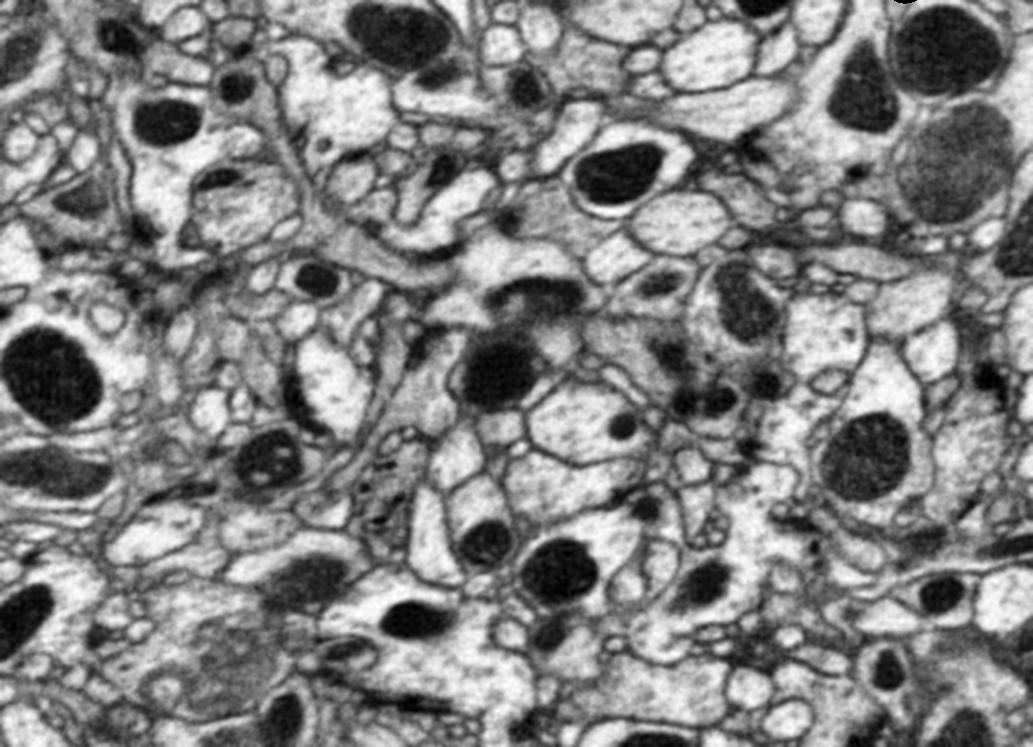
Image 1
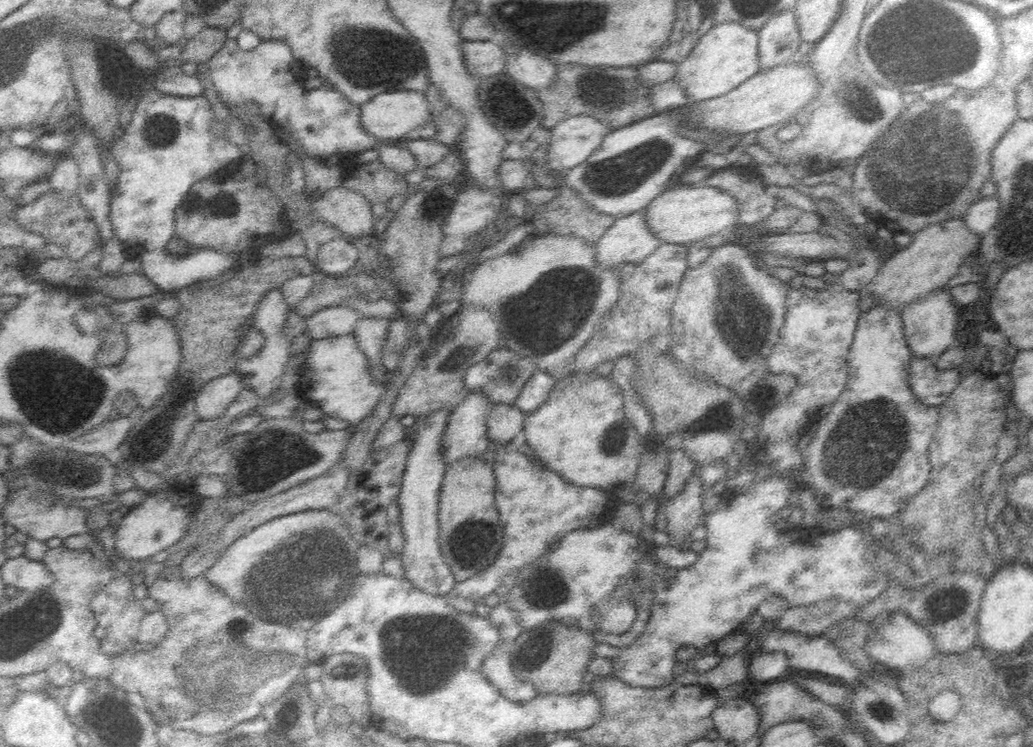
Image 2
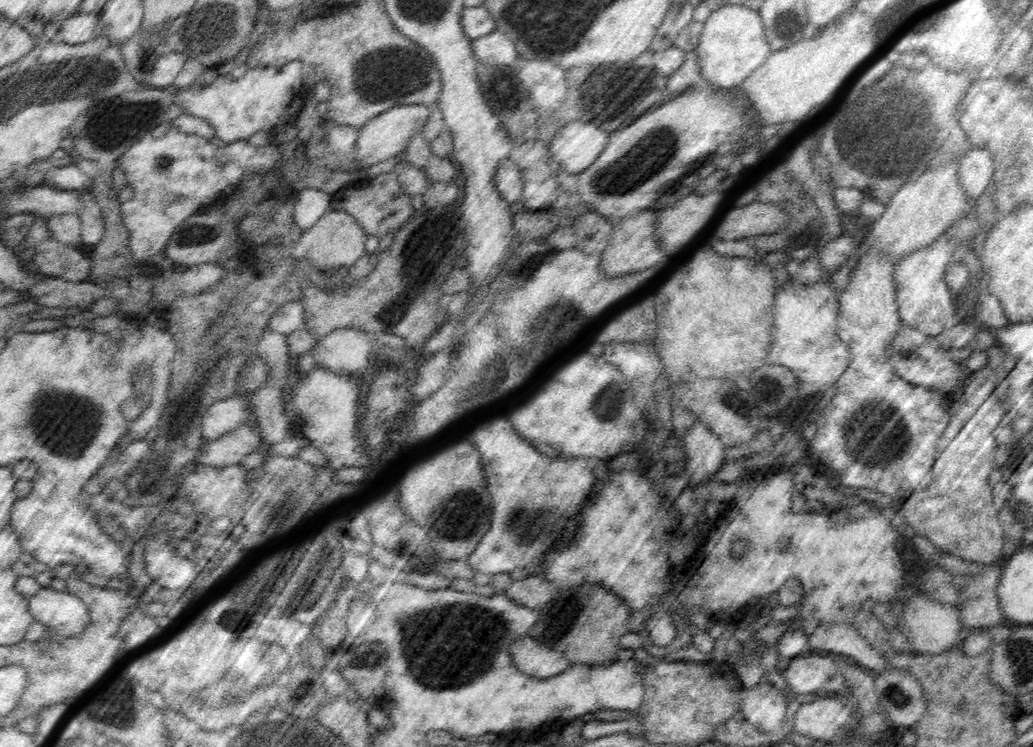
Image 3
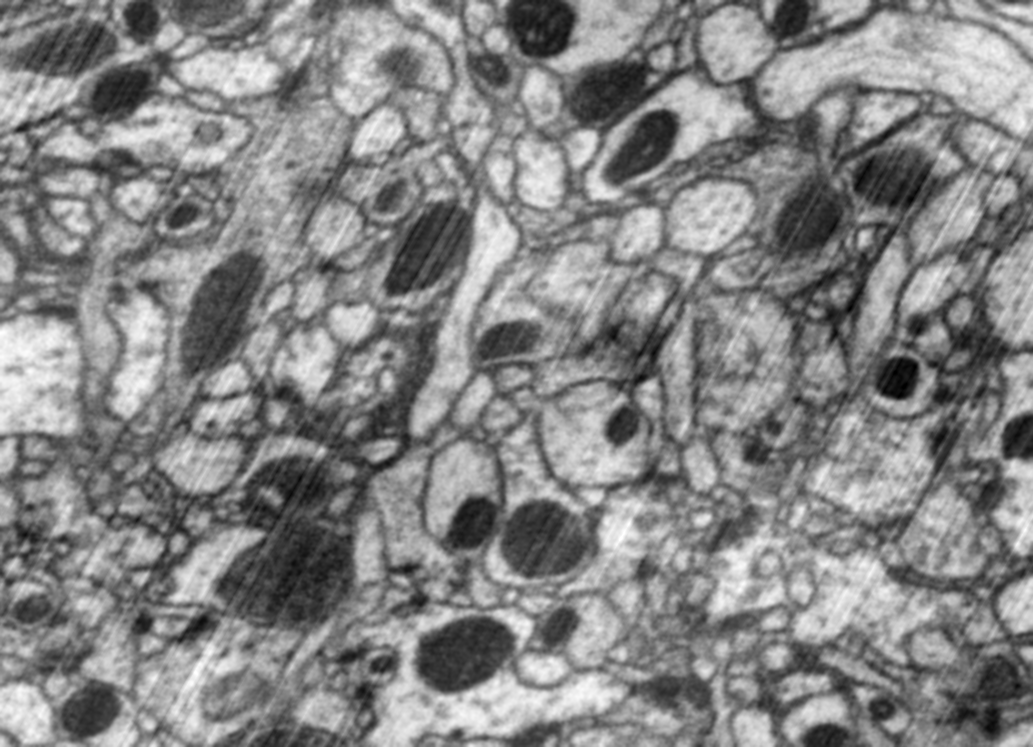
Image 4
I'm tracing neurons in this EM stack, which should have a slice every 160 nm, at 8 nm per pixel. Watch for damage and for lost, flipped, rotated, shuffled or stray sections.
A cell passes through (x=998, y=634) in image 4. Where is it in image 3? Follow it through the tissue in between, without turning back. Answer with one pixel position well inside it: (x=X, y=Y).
(x=979, y=606)

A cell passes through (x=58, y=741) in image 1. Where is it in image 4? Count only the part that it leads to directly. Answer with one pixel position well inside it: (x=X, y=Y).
(x=21, y=708)

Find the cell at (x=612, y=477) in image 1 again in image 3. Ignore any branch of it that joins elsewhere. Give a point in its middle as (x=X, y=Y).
(x=536, y=499)

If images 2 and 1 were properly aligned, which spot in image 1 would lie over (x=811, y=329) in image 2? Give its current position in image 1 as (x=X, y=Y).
(x=815, y=341)

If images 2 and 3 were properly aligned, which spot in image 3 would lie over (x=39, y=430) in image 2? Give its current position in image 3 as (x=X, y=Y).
(x=45, y=457)

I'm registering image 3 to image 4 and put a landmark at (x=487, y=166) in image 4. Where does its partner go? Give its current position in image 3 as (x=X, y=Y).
(x=482, y=176)

